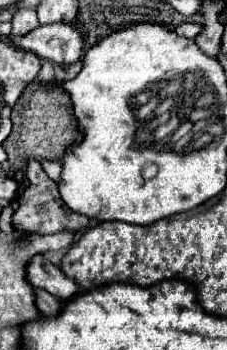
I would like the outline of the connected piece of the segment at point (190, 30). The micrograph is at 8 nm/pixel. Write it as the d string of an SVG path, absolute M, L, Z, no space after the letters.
M181 23L181 25L177 25L175 27L175 31L179 33L179 35L185 35L185 37L189 37L189 39L195 39L195 35L199 35L201 33L201 27L197 25L197 23Z

